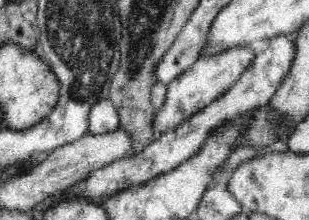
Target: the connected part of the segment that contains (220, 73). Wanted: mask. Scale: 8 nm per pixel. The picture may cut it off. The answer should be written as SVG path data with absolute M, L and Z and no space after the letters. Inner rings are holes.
M235 47L215 56L201 57L195 61L183 74L179 74L167 85L165 104L156 110L152 119L153 134L159 136L177 128L185 119L223 96L241 78L241 74L248 70L255 57L253 50Z

